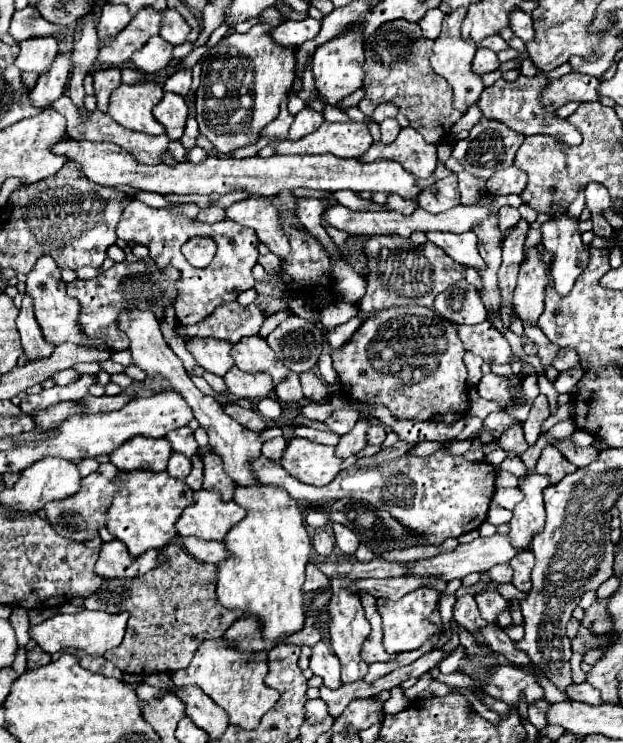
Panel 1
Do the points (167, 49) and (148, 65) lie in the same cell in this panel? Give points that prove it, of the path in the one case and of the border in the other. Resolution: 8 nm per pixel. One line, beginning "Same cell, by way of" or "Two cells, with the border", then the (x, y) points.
Same cell, by way of (159, 60)

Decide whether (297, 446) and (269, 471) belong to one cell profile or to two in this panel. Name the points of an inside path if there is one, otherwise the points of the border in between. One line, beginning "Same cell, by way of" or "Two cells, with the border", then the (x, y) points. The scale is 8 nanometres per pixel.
Two cells, with the border (279, 462), (293, 478), (296, 478), (296, 481), (316, 487), (330, 484), (341, 471)

